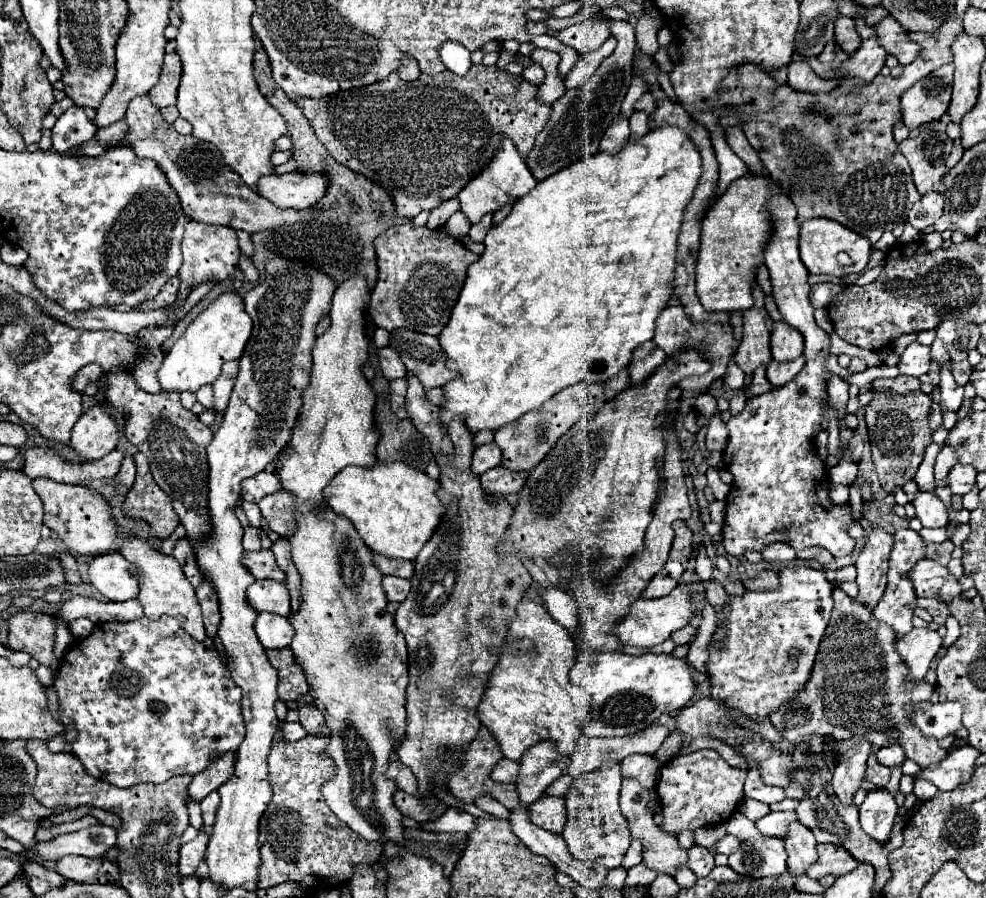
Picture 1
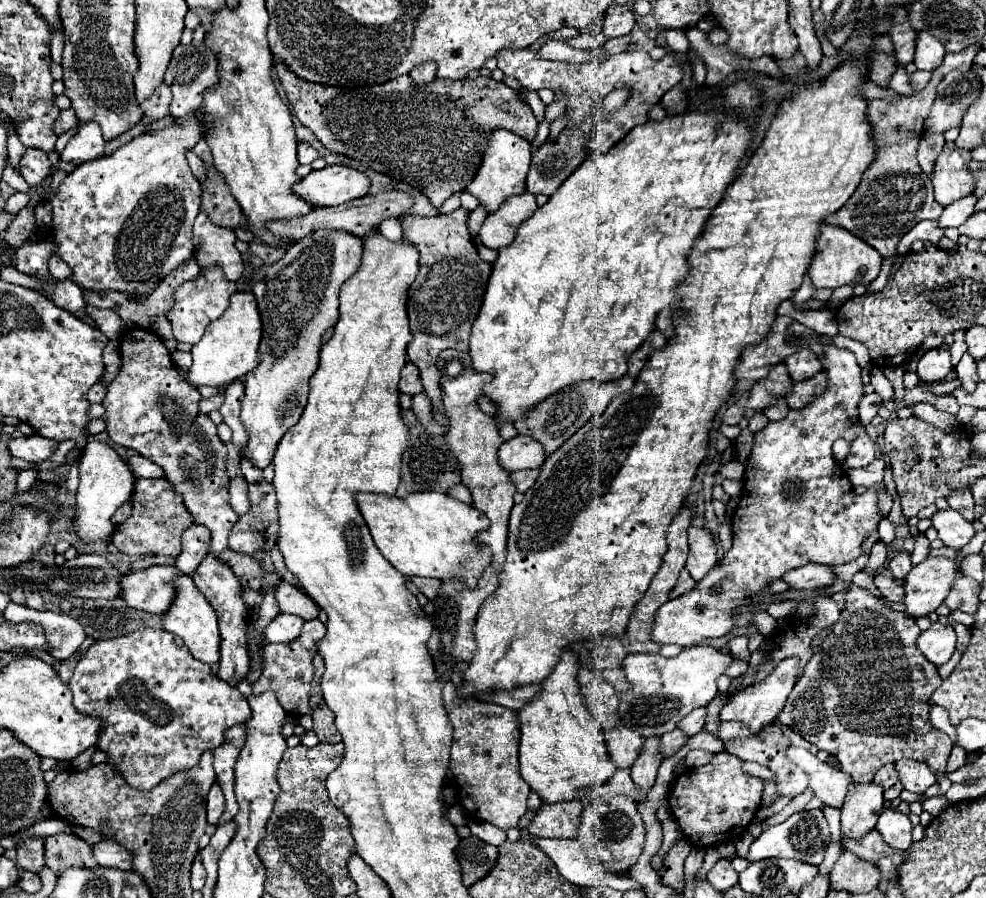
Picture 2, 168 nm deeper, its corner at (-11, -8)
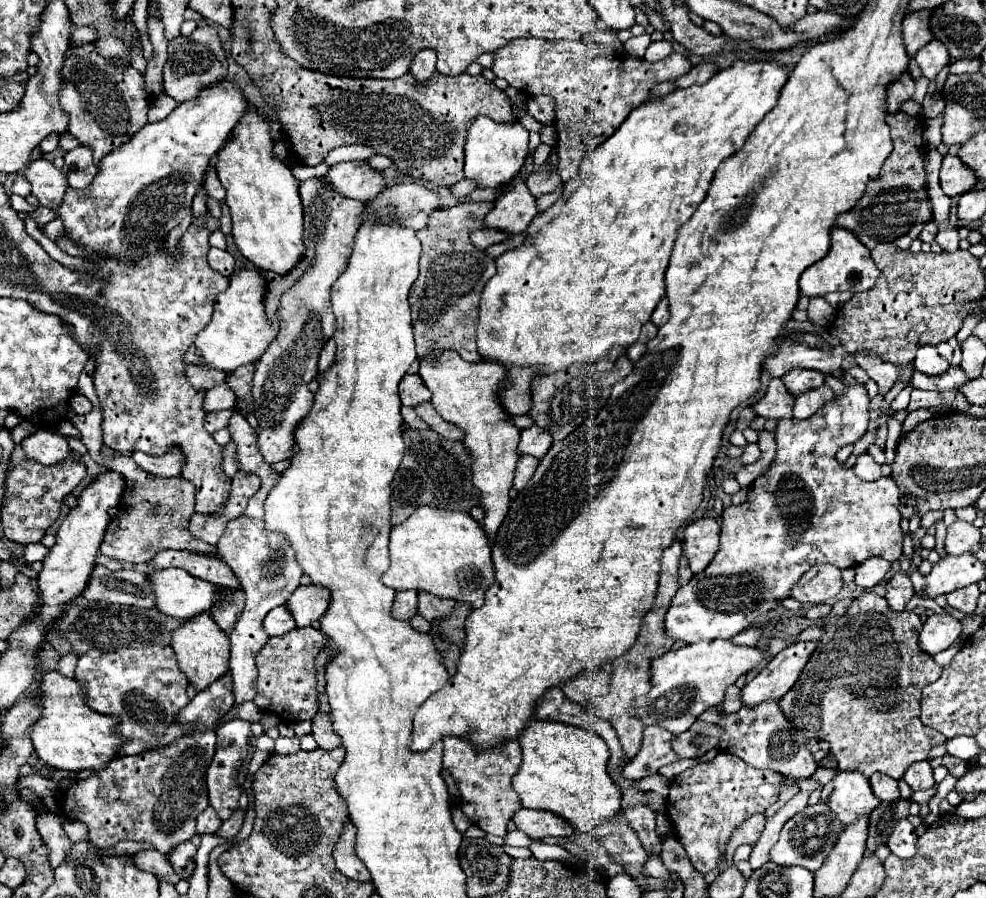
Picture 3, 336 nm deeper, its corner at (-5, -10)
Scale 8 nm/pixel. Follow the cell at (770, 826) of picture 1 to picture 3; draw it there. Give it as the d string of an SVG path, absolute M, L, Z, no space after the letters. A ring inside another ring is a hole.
M816 804L816 806L808 806L806 810L798 812L796 816L792 816L782 832L780 832L780 840L774 844L774 848L770 850L770 860L780 864L780 866L802 866L808 868L812 872L816 872L824 858L830 854L830 850L836 844L836 834L842 830L842 822L838 818L834 818L834 814L828 814L830 808L828 804Z

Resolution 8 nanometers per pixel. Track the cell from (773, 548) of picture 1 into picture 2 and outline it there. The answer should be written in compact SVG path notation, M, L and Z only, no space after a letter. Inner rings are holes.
M806 564L804 568L796 568L792 572L786 572L784 582L796 590L816 590L816 588L824 588L824 586L834 584L836 574L832 572L832 566Z

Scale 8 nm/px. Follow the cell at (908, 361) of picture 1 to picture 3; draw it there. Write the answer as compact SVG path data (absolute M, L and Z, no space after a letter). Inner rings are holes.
M922 346L914 358L914 368L928 376L944 374L946 372L946 358L942 358L934 346Z

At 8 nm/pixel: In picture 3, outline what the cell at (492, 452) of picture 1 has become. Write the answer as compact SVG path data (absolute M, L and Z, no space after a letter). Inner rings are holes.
M532 426L532 428L526 428L526 430L520 432L520 440L518 440L516 452L520 456L534 456L534 458L540 460L550 446L552 446L550 432L540 430L538 426Z

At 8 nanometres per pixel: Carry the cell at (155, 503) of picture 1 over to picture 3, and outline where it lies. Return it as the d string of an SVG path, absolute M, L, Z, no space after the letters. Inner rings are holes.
M118 456L108 460L108 468L116 470L126 480L126 490L118 504L118 516L110 520L106 528L104 542L100 552L108 558L128 562L128 564L144 564L154 558L154 554L162 550L194 550L204 554L218 554L218 550L210 544L194 540L188 534L188 522L194 514L194 484L176 476L176 478L156 478L148 472L140 470L130 456Z

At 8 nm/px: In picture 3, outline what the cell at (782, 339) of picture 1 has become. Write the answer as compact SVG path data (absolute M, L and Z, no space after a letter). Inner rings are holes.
M794 368L788 374L782 376L782 382L786 384L786 388L790 390L790 394L798 396L810 388L822 386L824 384L824 374L816 372L816 370L804 370L804 368Z

